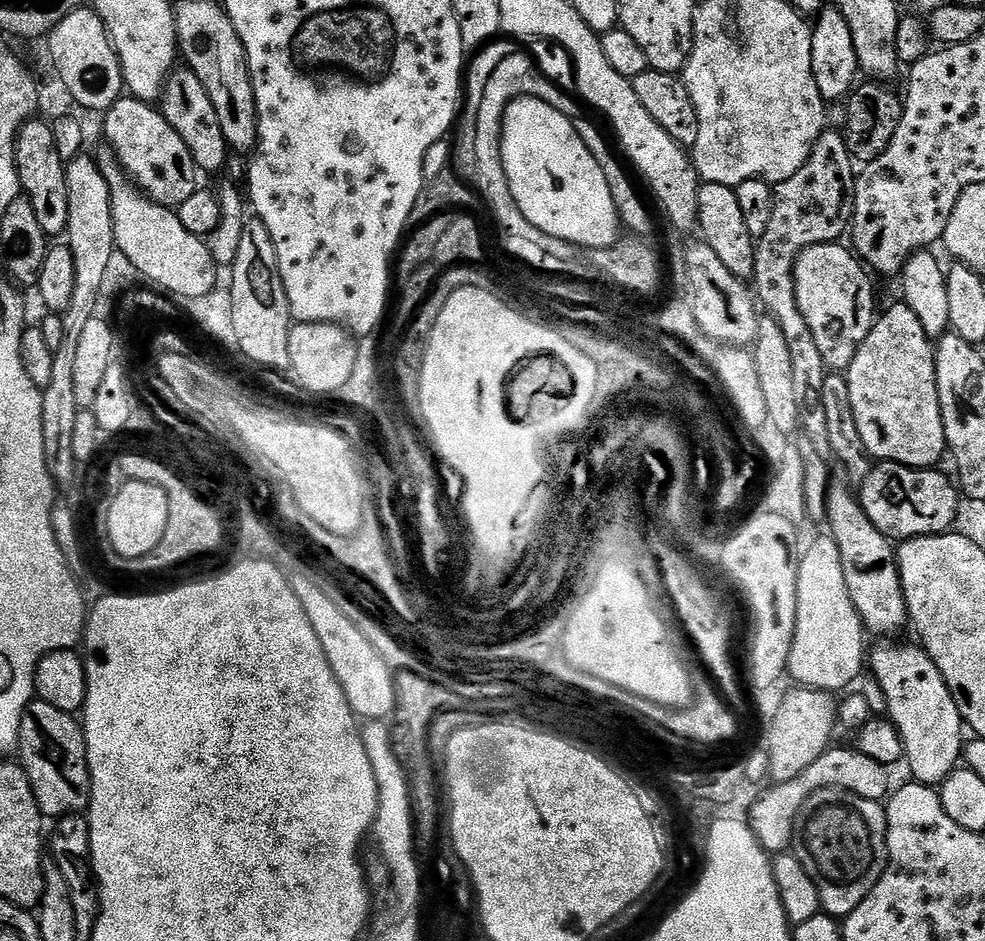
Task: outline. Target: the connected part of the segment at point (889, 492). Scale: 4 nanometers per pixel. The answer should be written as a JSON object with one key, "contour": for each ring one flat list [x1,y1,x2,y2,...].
{"contour":[[880,462,858,488,858,499,870,522,893,542,915,536,939,536,955,525,962,499,957,485,932,468,908,468,904,464]]}

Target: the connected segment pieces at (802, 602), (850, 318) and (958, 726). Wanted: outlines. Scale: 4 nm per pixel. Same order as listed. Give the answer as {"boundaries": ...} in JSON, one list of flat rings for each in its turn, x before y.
{"boundaries":[[[823,535,798,560,798,622,794,646,788,659,787,675,793,676,797,685,837,694,836,692,843,693,851,689,851,684,859,678,860,671,863,668,865,671,866,629,854,602,850,602,850,590,846,590,846,574,842,574,842,554,838,554,832,535]],[[837,242,810,246,802,250,794,266,798,310,802,310,802,318,806,318,806,326,810,326,810,334,814,334,814,342,818,342,818,351,829,370,849,368,878,315,869,269,851,247,842,245]],[[884,638,876,642,873,648,871,645,870,672,872,668,872,676,884,695,884,704,888,707,887,719,891,720,892,725,900,733,902,756,906,764,908,760,908,768,912,771,911,779,918,784,939,786,961,763,966,743,966,725,950,694,950,686,946,686,938,666,934,666,934,662,925,654,919,643,895,644,896,642,895,639]]]}

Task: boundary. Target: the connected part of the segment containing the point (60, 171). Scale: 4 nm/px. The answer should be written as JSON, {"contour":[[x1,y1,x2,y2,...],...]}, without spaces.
{"contour":[[33,118,26,120,16,135,16,169,20,179,20,191,28,197,30,206,34,206,34,214,38,218,38,226,50,238,60,238,67,230,67,201,65,160,58,154,58,146,54,143,51,123,46,119]]}

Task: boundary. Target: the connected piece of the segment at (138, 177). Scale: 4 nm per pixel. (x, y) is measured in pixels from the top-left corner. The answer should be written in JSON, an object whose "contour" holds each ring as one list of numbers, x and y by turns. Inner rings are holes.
{"contour":[[121,98,116,101,115,106,103,113,102,120,104,120,104,136,108,139,107,147,120,161,121,168,128,173,132,183,153,202,175,210,182,202,186,202,186,198,190,198,190,194,198,191,199,184,196,183,202,176,194,158,190,158,190,150,186,150,186,142,182,142,182,138,174,134,174,126,170,126,163,112,157,110,151,103,135,98]]}

